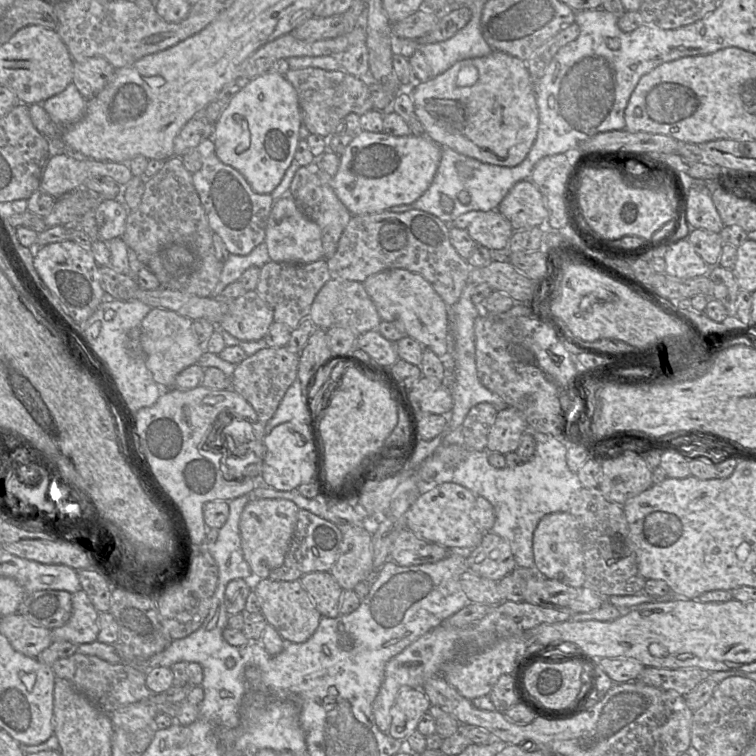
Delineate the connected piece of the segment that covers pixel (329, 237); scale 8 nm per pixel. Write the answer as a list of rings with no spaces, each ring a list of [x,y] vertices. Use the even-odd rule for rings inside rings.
[[[316,159],[297,169],[291,181],[288,195],[293,198],[300,210],[320,227],[324,251],[323,259],[328,259],[334,255],[339,238],[352,214],[337,197],[333,188],[333,176],[322,170]]]

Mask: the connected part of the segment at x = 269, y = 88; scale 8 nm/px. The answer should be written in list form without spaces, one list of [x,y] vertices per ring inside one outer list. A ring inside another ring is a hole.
[[[271,70],[243,83],[214,123],[212,139],[217,157],[238,170],[253,191],[270,194],[294,159],[301,126],[301,109],[289,80]]]

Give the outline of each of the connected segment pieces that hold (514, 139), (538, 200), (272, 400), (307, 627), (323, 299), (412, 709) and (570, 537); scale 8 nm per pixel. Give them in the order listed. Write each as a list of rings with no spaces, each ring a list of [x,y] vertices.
[[[493,50],[487,56],[456,62],[445,72],[416,85],[411,97],[415,114],[428,138],[441,147],[449,147],[483,163],[515,167],[526,158],[537,137],[539,116],[535,84],[525,61],[501,51]]]
[[[530,179],[516,183],[499,204],[498,211],[511,223],[514,231],[545,227],[549,217],[544,197]]]
[[[287,346],[266,347],[247,356],[235,367],[231,376],[231,388],[257,413],[257,421],[251,424],[258,441],[264,440],[267,422],[273,417],[287,389],[297,378],[299,356],[299,353],[290,351]]]
[[[261,579],[254,589],[266,622],[273,626],[286,643],[303,643],[316,631],[322,615],[299,580],[278,581]]]
[[[332,278],[322,286],[315,296],[310,308],[309,318],[314,323],[315,328],[327,330],[331,327],[346,327],[350,328],[356,335],[377,330],[382,321],[363,283]]]
[[[403,687],[391,707],[391,724],[388,735],[396,740],[405,740],[417,730],[420,718],[428,712],[431,703],[421,688]]]
[[[569,512],[549,513],[541,518],[533,535],[536,568],[549,579],[556,579],[572,587],[585,582],[583,541],[580,526]]]

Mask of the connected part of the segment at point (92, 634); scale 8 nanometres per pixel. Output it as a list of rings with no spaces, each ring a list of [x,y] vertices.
[[[84,590],[72,594],[72,615],[62,627],[51,630],[53,642],[68,641],[74,644],[91,643],[99,633],[99,612]]]

